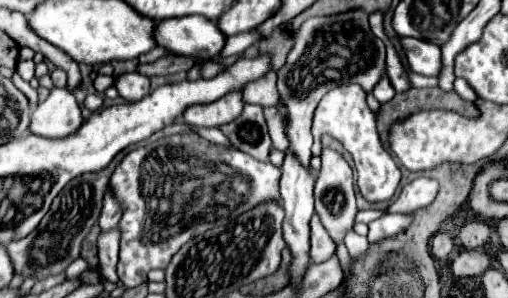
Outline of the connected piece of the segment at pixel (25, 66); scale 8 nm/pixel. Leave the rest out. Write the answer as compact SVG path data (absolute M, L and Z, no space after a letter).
M20 59L16 71L18 71L18 75L20 75L24 81L30 81L30 79L34 77L34 61L32 61L32 59L30 59L30 61Z

